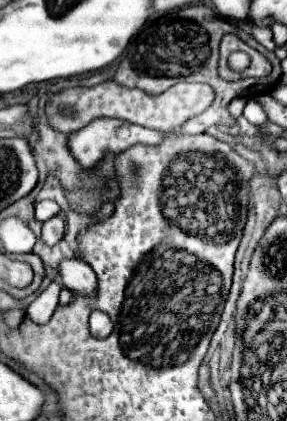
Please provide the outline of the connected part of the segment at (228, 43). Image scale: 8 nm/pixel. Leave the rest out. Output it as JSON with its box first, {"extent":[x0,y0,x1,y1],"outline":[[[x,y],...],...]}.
{"extent":[220,34,264,76],"outline":[[[226,34],[226,36],[222,38],[222,44],[220,44],[220,74],[222,74],[222,76],[250,76],[250,68],[244,70],[244,72],[240,72],[240,74],[236,74],[236,72],[232,72],[232,70],[228,68],[228,54],[234,52],[234,50],[242,50],[242,52],[246,52],[250,58],[264,58],[258,50],[250,48],[248,44],[244,44],[238,36]]]}

